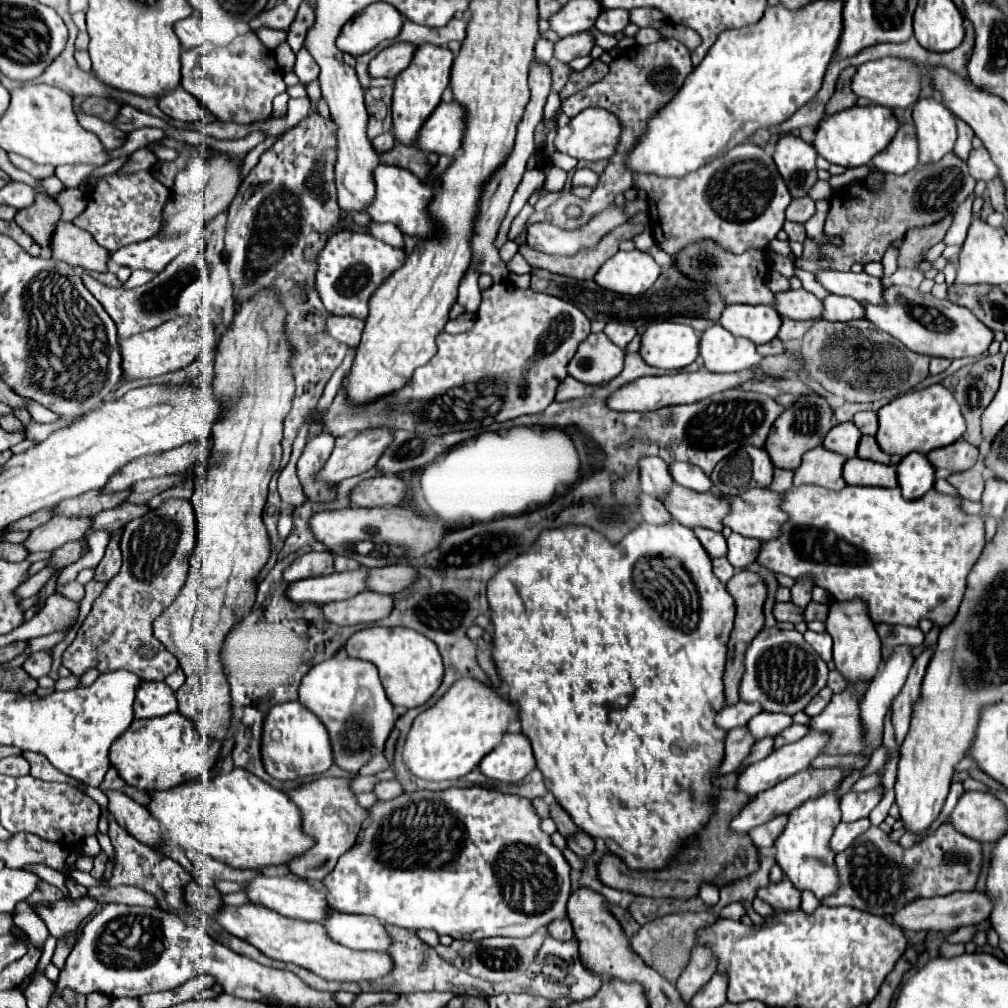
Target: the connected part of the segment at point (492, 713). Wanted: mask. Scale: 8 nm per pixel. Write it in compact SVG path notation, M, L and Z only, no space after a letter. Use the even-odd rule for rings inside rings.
M462 678L434 706L416 716L404 742L404 764L422 780L458 780L496 748L512 720L516 720L516 710L508 700L478 680Z

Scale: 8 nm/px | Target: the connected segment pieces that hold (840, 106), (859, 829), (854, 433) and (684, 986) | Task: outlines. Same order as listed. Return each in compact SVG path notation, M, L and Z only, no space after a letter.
M852 66L840 72L836 92L830 98L830 102L826 104L826 116L832 116L832 114L842 112L842 110L846 110L846 108L856 104L856 96L854 96L854 92L850 92L850 80L852 80L854 72L856 72L856 68L852 68Z
M862 818L858 822L850 822L850 824L838 824L836 830L834 830L834 836L830 838L830 850L834 854L840 854L844 852L852 842L854 838L858 838L862 832L866 832L870 826L870 820L868 818Z
M842 422L842 424L836 424L826 434L824 446L828 450L832 450L832 452L844 454L846 458L854 458L860 438L862 438L862 432L860 432L860 428L854 422Z
M694 948L688 966L676 980L676 990L680 992L682 1002L688 1004L694 992L698 992L698 988L702 988L712 978L712 974L714 962L710 962L710 952L706 952L706 948Z

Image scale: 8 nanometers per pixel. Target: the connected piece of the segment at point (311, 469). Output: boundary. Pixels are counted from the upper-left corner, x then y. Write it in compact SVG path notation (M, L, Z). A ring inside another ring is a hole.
M328 432L310 436L298 460L298 478L310 480L310 476L314 476L314 472L322 468L322 464L326 464L332 448L334 448L334 436L330 436Z

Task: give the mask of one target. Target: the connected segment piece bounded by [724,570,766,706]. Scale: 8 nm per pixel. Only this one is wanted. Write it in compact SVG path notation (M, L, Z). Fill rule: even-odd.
M740 570L728 580L726 590L734 598L734 604L736 604L736 620L734 620L730 640L728 640L728 658L726 658L726 668L724 668L724 696L726 696L726 704L732 706L732 704L738 702L738 680L742 678L742 656L744 656L746 648L750 646L750 640L764 626L762 606L764 606L764 600L766 600L766 586L760 580L760 576L756 576L754 572Z

